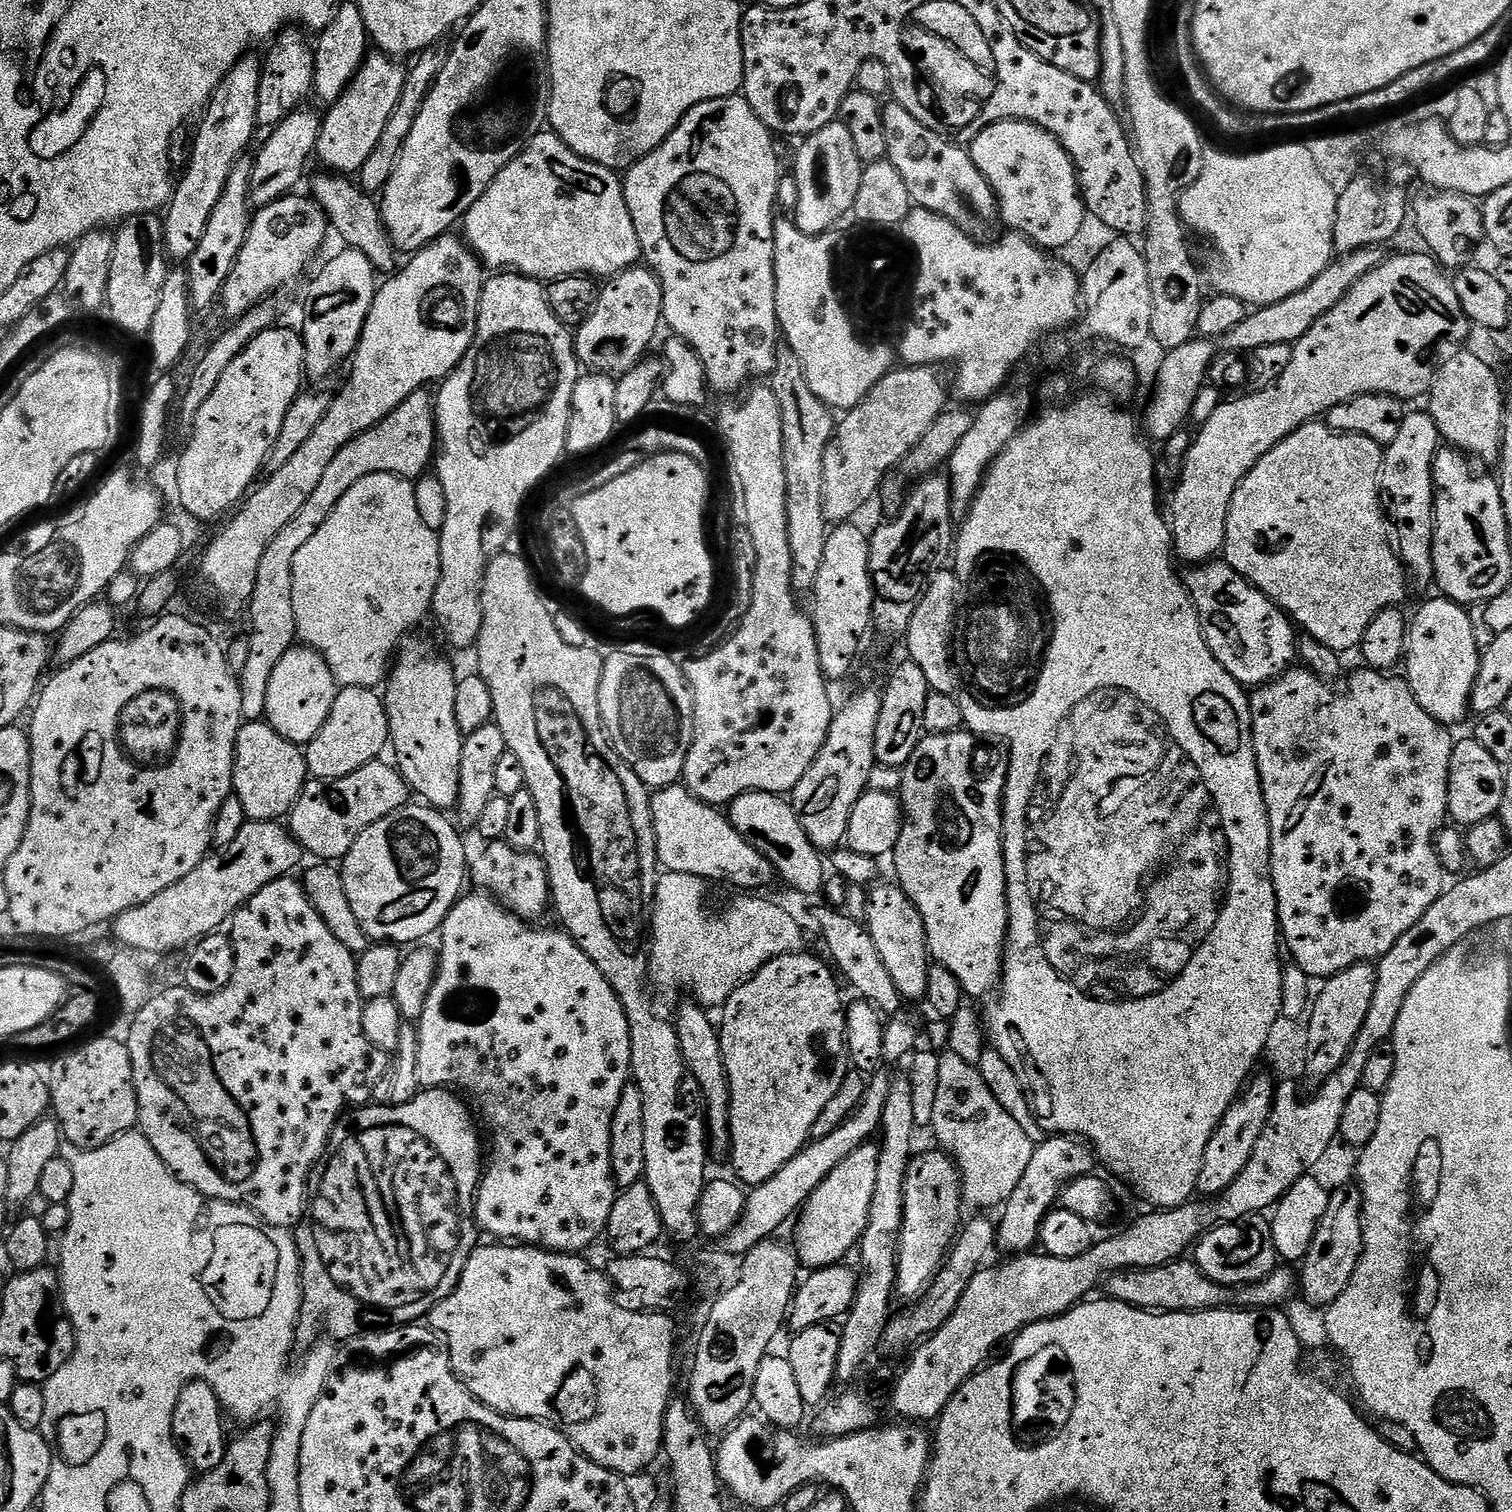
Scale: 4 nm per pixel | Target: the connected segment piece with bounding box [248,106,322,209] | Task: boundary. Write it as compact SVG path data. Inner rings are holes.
M301 106L291 112L281 124L276 125L267 133L268 141L260 148L260 153L255 153L252 161L252 181L248 191L248 199L257 209L272 204L275 200L289 195L292 188L304 176L304 167L308 159L313 159L318 142L318 134L322 123L321 113L315 112L309 106Z

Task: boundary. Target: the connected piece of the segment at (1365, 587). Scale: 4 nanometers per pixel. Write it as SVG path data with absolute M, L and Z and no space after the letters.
M1324 422L1304 424L1298 430L1294 430L1294 434L1278 442L1278 446L1271 448L1252 467L1250 474L1246 474L1246 478L1240 482L1230 502L1230 510L1226 518L1223 563L1229 564L1238 574L1242 574L1242 578L1250 581L1259 592L1269 596L1282 609L1285 616L1295 621L1305 633L1339 654L1346 654L1351 648L1352 651L1359 649L1362 634L1366 634L1366 626L1370 626L1372 619L1382 614L1382 610L1403 605L1403 600L1408 596L1408 588L1410 589L1410 577L1404 570L1399 551L1390 539L1390 524L1386 519L1380 495L1380 471L1383 469L1384 448L1378 442L1360 436L1356 432L1336 432Z

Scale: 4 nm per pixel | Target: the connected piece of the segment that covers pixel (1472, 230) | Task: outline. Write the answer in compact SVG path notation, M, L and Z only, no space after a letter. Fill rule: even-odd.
M1435 190L1427 194L1429 196L1420 196L1414 200L1410 208L1414 220L1416 216L1416 232L1424 239L1423 247L1435 256L1437 264L1448 270L1459 270L1471 261L1468 259L1471 258L1476 243L1485 239L1484 213L1471 196Z

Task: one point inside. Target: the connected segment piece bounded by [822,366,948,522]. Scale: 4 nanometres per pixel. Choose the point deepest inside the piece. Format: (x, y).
(880, 432)

